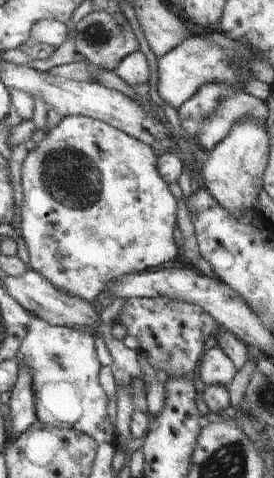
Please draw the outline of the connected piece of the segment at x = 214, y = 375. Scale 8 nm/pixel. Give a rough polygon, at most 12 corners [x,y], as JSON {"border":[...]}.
{"border":[[219,346],[201,356],[199,380],[227,386],[237,372]]}

